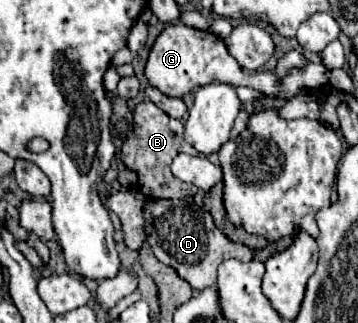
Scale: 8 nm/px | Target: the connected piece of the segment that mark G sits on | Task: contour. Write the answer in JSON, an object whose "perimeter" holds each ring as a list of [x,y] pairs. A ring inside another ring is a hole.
{"perimeter":[[[183,23],[167,25],[165,31],[157,37],[155,45],[151,47],[149,59],[147,59],[145,75],[147,75],[149,83],[167,97],[183,97],[183,95],[191,93],[195,87],[217,81],[217,83],[229,83],[235,87],[247,85],[265,95],[271,95],[271,97],[281,95],[283,99],[289,99],[297,93],[323,87],[329,81],[329,71],[321,63],[309,63],[305,69],[293,69],[293,73],[289,73],[289,77],[285,77],[281,81],[281,85],[277,85],[271,71],[257,71],[253,75],[253,73],[247,73],[245,69],[241,69],[241,65],[235,61],[235,57],[227,51],[223,39],[219,39],[211,31],[199,31],[199,29],[187,27]]]}

